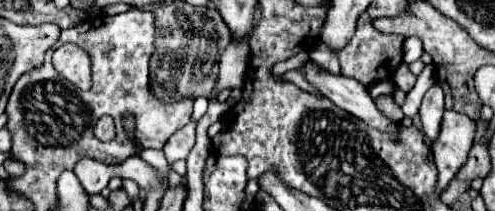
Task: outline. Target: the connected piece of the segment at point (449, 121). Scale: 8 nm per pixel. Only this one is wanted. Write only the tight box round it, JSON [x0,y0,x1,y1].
[433,110,475,192]

